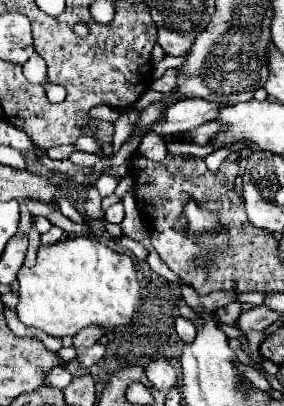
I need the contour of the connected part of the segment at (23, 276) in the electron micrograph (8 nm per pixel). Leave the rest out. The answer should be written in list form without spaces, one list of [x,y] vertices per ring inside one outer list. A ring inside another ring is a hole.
[[[66,239],[54,245],[40,245],[38,259],[32,269],[22,267],[18,271],[18,293],[20,303],[16,307],[18,319],[28,325],[46,331],[52,337],[74,337],[90,325],[100,325],[102,329],[118,329],[130,325],[136,307],[140,305],[140,287],[136,279],[136,267],[130,255],[112,251],[96,239]]]

